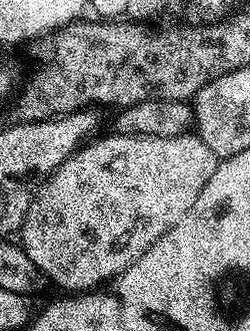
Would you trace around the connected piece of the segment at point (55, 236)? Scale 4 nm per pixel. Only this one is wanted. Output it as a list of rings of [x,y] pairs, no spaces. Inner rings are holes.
[[[185,134],[174,138],[111,135],[101,135],[77,148],[74,155],[66,162],[62,162],[59,170],[40,185],[40,189],[37,190],[30,202],[30,210],[24,219],[24,226],[18,233],[19,243],[26,250],[26,254],[30,254],[30,262],[34,262],[34,266],[38,266],[38,270],[43,272],[53,285],[57,284],[58,287],[65,288],[63,291],[68,294],[83,294],[89,290],[99,289],[105,282],[115,280],[134,262],[138,262],[138,258],[142,258],[142,254],[146,254],[146,250],[150,250],[158,242],[158,238],[165,236],[169,228],[173,224],[177,224],[192,209],[202,186],[206,186],[210,174],[214,174],[218,163],[218,157],[214,154],[214,150],[210,150],[210,146],[206,146],[206,142],[202,142],[199,135],[196,134]]]

